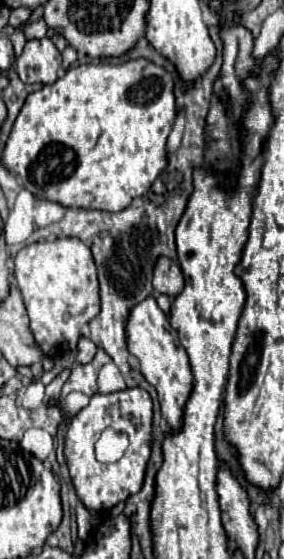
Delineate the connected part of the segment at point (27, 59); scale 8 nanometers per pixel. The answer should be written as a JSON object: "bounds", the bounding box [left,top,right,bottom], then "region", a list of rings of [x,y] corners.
{"bounds":[17,37,61,83],"region":[[[49,37],[25,43],[17,59],[17,73],[23,83],[55,83],[61,65],[61,53]]]}

